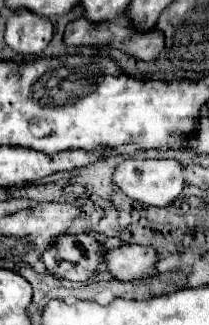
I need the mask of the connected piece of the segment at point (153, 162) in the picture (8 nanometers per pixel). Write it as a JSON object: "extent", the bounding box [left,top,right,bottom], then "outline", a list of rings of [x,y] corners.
{"extent":[113,157,185,207],"outline":[[[131,157],[115,169],[113,183],[119,185],[125,191],[125,195],[129,195],[131,199],[137,199],[145,205],[165,207],[181,195],[181,191],[185,187],[183,171],[185,169],[177,159],[137,159],[137,157]]]}

